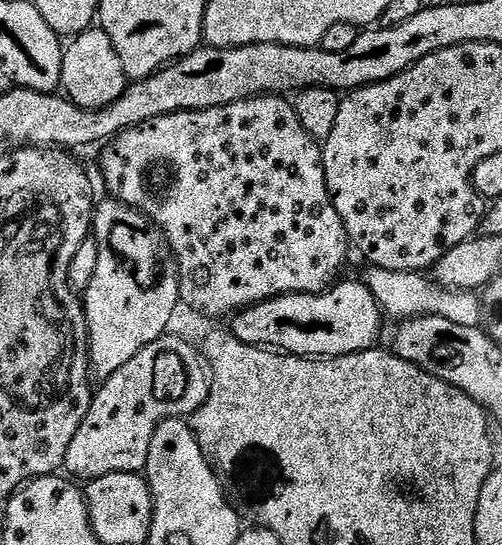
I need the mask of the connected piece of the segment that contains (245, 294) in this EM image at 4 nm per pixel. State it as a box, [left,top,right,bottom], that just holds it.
[103,96,349,318]

